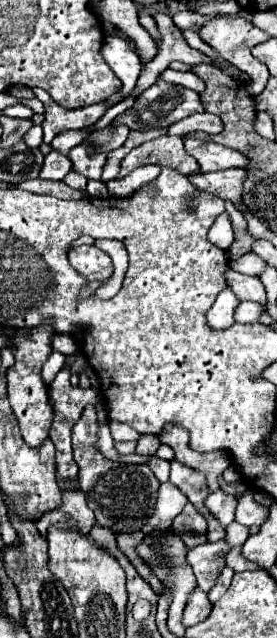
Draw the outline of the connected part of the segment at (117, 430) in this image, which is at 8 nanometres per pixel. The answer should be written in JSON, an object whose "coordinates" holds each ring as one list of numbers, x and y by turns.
{"coordinates":[[110,421,110,431,114,441,136,441,140,437,134,429,130,429,130,425,118,421]]}

